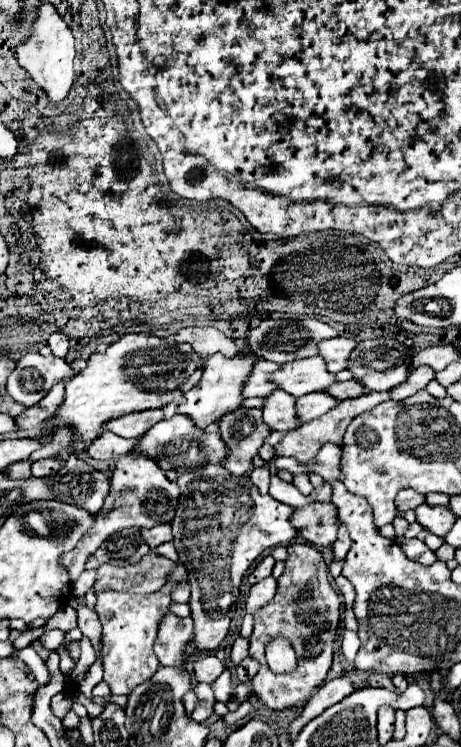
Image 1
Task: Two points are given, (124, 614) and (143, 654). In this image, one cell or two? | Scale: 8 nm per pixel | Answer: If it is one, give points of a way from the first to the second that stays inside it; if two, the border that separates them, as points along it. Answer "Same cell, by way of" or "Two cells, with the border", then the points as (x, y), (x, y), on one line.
Same cell, by way of (135, 633)

